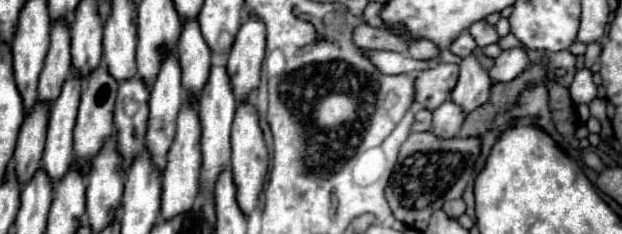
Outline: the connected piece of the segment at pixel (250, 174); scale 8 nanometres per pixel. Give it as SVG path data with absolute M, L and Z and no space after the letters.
M249 101L237 103L233 129L231 129L231 149L233 149L231 169L233 169L233 179L237 185L237 201L239 201L239 207L243 209L243 213L249 215L257 203L261 189L263 189L263 181L265 181L265 173L267 173L267 161L269 161L265 139L263 139L261 127L259 127L257 109Z

